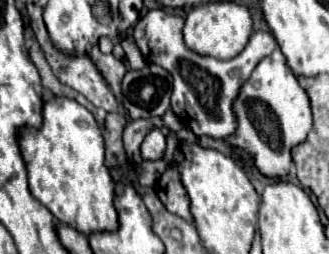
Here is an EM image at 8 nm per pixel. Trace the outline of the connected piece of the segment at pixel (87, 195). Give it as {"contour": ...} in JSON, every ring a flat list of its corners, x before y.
{"contour":[[53,98,43,106,43,126,39,130,21,132,21,152,27,162,31,194,51,210,51,214,77,232,91,236,93,232,115,232,119,226,117,210,113,206,115,182,105,166,105,142,93,114,71,98]]}

